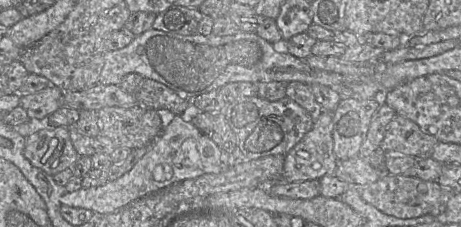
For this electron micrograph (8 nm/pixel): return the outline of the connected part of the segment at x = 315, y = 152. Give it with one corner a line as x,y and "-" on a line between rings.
323,109
312,128
284,155
282,180
306,181
335,175
337,164
333,151
332,113

